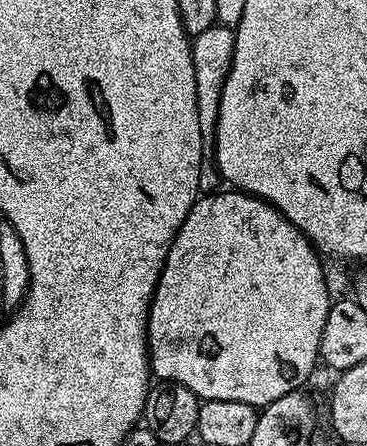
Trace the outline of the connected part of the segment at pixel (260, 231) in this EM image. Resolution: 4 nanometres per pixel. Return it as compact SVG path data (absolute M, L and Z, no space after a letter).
M235 188L208 192L197 198L182 228L176 230L148 309L148 365L151 373L161 382L177 382L190 388L190 392L194 392L197 398L206 402L242 400L242 404L250 404L257 408L269 406L274 400L278 400L278 396L286 396L290 392L300 390L303 382L311 376L312 369L320 362L322 328L326 328L326 316L333 303L333 299L328 298L328 282L324 279L324 266L320 261L321 255L304 233L294 224L290 224L286 216L278 213L264 199L255 198L253 194L245 194Z

